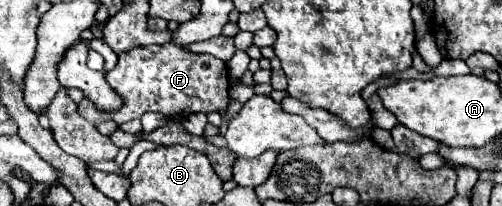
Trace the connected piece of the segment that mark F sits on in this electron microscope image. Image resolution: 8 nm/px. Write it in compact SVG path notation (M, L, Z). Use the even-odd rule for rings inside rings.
M168 43L168 45L148 45L148 47L136 47L128 53L122 53L118 57L118 65L106 73L106 81L108 85L122 97L122 107L118 111L106 113L106 111L98 111L95 105L88 99L84 98L78 104L78 113L90 121L94 127L98 127L102 121L116 121L118 125L132 121L132 119L140 119L144 113L154 111L154 113L164 113L166 117L186 117L190 113L212 113L212 111L224 111L230 103L228 97L228 87L230 87L230 79L228 79L228 67L224 61L216 59L214 55L208 53L192 53L186 51L180 45Z

